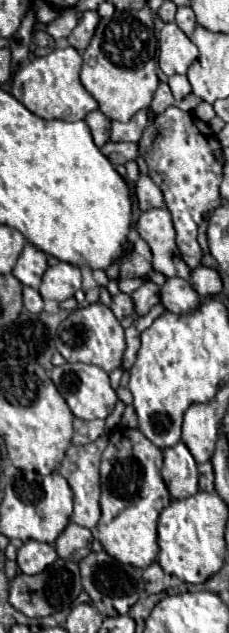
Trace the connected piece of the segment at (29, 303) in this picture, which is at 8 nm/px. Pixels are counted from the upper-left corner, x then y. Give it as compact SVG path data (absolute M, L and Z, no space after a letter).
M24 287L24 307L30 311L30 313L40 313L42 307L44 307L44 301L40 297L40 293L32 287Z

